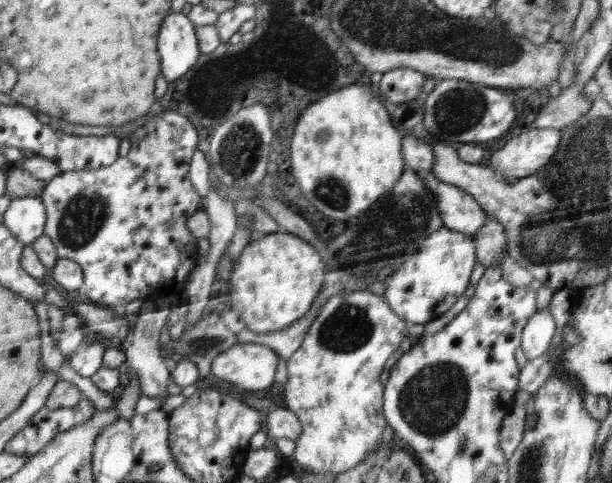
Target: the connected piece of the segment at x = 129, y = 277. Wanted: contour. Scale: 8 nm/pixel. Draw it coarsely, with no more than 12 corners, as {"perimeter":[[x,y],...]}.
{"perimeter":[[162,112],[112,165],[61,172],[46,234],[92,303],[176,296],[200,141]]}

